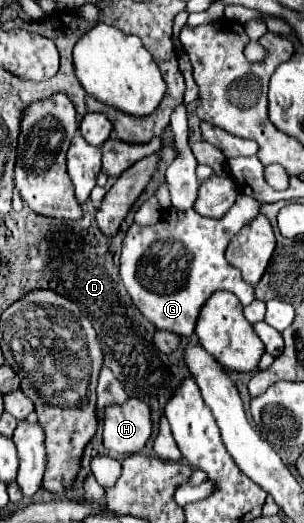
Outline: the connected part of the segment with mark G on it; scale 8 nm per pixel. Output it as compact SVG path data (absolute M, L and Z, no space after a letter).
M237 196L229 214L221 218L203 218L193 208L177 210L167 208L165 216L153 226L131 224L123 240L121 252L121 278L133 298L135 306L149 318L155 328L169 330L181 336L195 332L195 322L205 300L217 290L231 290L243 306L255 300L255 288L241 278L241 272L225 260L229 240L259 214L259 202Z

